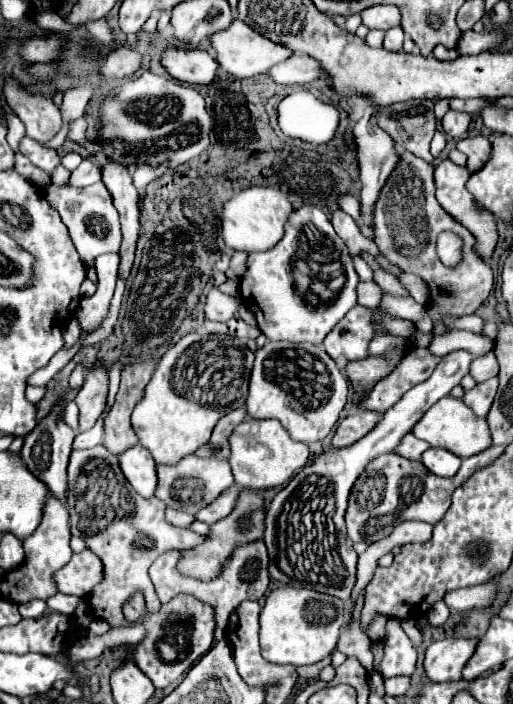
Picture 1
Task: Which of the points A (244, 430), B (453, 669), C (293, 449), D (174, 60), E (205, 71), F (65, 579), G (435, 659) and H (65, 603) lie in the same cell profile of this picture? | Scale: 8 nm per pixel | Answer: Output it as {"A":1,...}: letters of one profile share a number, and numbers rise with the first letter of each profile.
{"A":1,"B":2,"C":1,"D":3,"E":3,"F":4,"G":2,"H":5}

